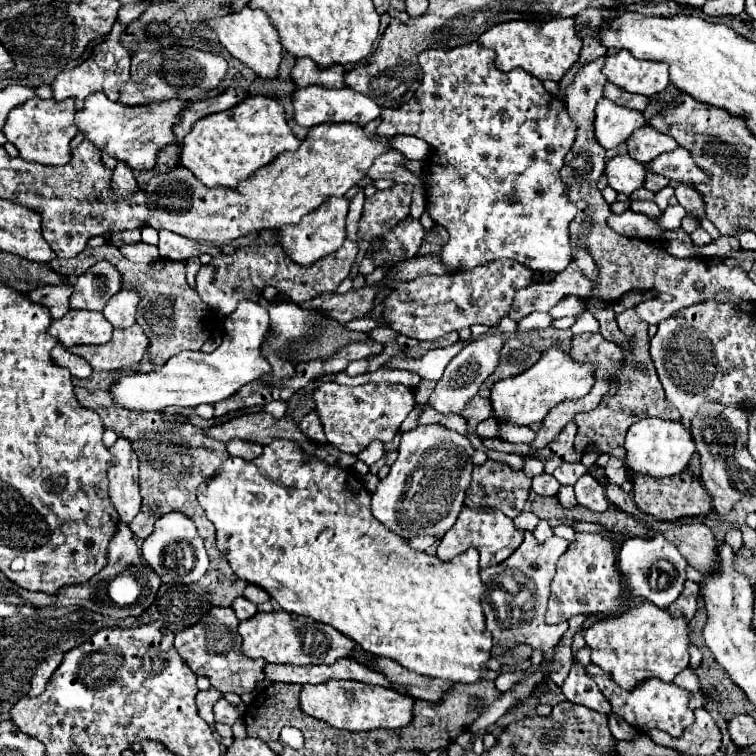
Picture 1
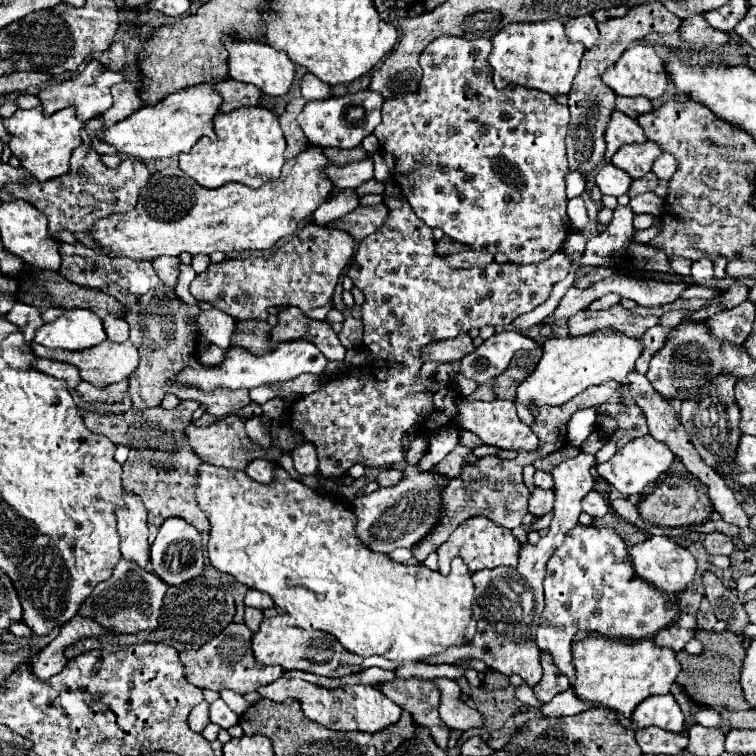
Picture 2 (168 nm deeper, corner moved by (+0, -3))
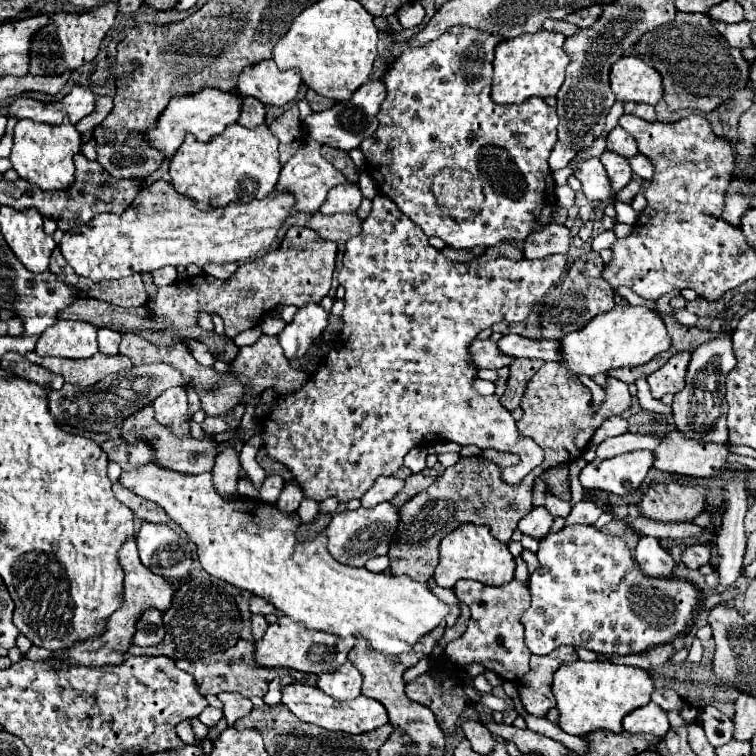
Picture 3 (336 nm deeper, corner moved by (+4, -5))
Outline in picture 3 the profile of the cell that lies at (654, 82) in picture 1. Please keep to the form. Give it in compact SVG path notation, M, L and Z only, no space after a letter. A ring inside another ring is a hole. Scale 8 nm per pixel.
M620 57L610 71L610 87L616 101L656 105L662 99L662 79L648 63L636 57Z

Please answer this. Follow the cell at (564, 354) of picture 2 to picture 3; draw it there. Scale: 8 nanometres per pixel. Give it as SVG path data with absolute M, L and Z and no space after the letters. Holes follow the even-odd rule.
M614 305L610 311L596 315L576 333L570 333L562 339L560 363L568 367L576 377L592 377L596 373L606 373L610 369L642 365L648 363L654 355L668 351L670 337L662 317L650 307L634 305Z

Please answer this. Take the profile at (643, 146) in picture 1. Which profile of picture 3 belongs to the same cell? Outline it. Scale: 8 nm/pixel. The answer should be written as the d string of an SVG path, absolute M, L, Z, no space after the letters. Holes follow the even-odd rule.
M604 151L600 155L600 161L610 179L612 193L618 193L624 185L628 185L628 179L632 179L632 169L628 169L628 161L624 157L620 157L612 151Z

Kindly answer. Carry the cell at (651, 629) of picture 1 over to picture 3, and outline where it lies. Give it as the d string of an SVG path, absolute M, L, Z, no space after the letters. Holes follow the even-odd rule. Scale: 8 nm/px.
M606 659L602 661L576 661L568 667L560 667L554 675L552 693L558 709L558 727L576 737L588 737L594 731L622 733L624 715L634 709L650 703L654 681L648 671L638 667L612 665Z

